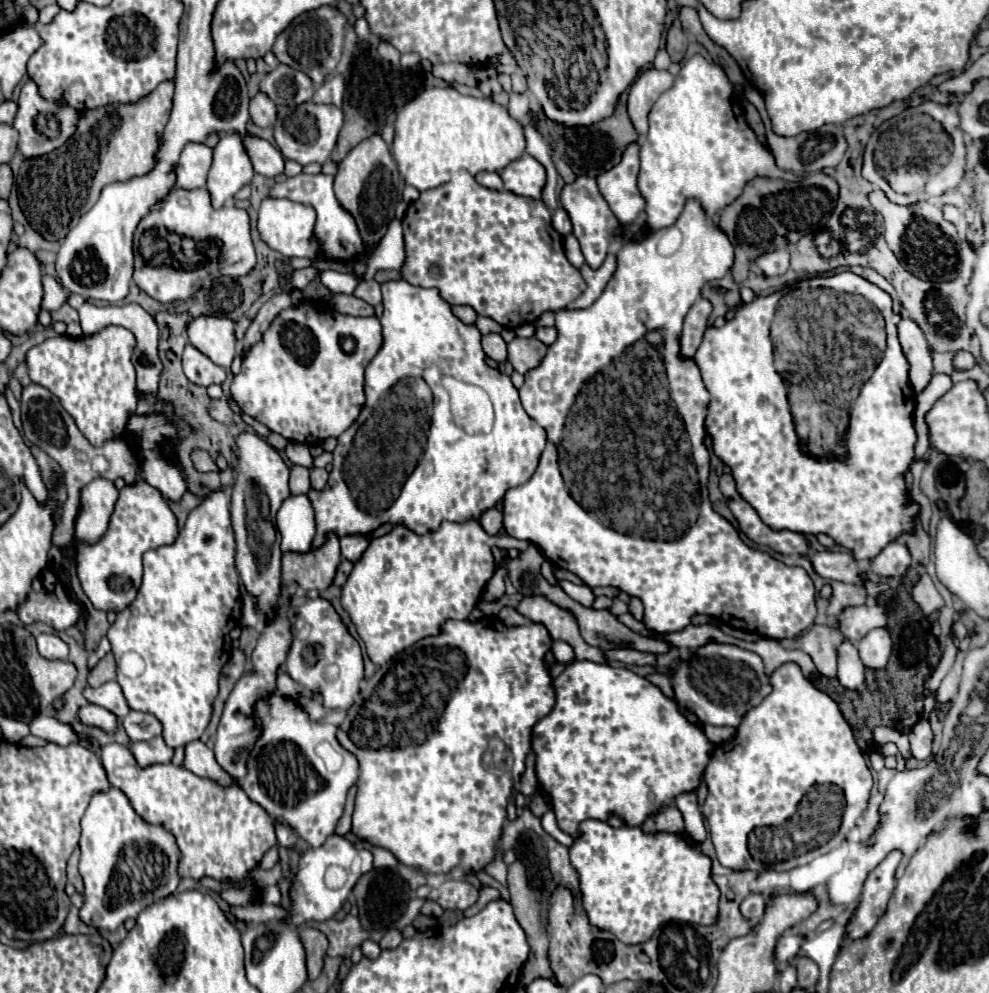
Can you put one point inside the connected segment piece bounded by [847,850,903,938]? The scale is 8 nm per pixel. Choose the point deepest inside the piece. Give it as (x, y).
(879, 885)

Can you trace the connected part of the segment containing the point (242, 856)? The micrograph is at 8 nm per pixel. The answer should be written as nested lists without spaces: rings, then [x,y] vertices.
[[[105,744],[97,754],[109,782],[125,792],[135,812],[143,820],[151,824],[163,824],[169,832],[173,832],[183,854],[179,864],[179,874],[183,878],[243,878],[259,864],[271,846],[277,846],[271,816],[267,816],[259,804],[249,800],[249,796],[239,786],[223,788],[213,780],[199,778],[193,772],[187,772],[183,766],[173,764],[139,768],[129,748],[121,744]]]

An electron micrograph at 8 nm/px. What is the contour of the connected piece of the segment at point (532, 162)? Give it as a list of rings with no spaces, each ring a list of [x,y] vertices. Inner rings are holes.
[[[523,154],[523,158],[511,162],[499,174],[505,182],[505,190],[527,198],[541,198],[541,190],[545,186],[547,176],[545,168],[533,156]]]

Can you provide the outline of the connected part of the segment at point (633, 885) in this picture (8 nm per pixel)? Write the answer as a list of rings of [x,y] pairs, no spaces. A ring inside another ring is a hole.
[[[583,820],[583,824],[579,824],[579,836],[569,848],[569,856],[579,874],[581,898],[589,924],[597,926],[599,930],[613,932],[629,946],[651,940],[653,932],[665,922],[683,920],[711,926],[719,916],[719,888],[711,878],[711,858],[705,856],[697,844],[689,842],[683,834],[647,834],[639,826],[613,828],[601,820]]]

